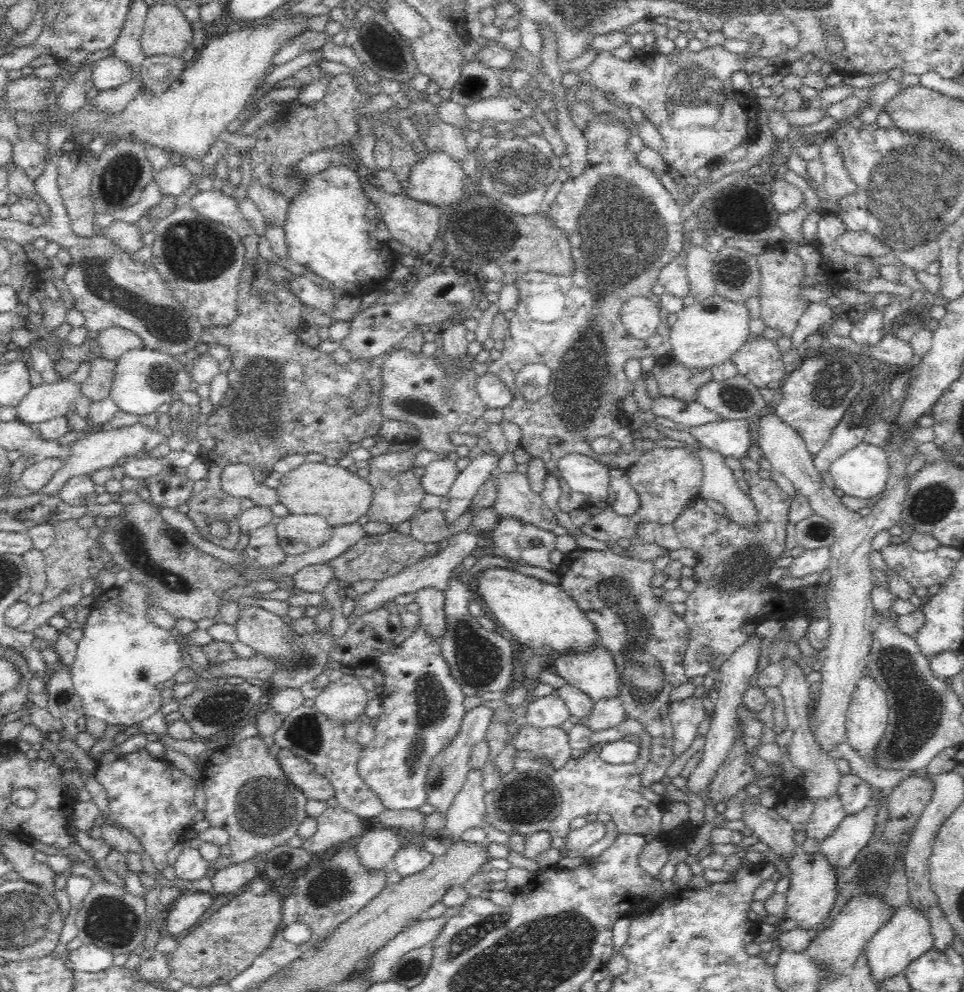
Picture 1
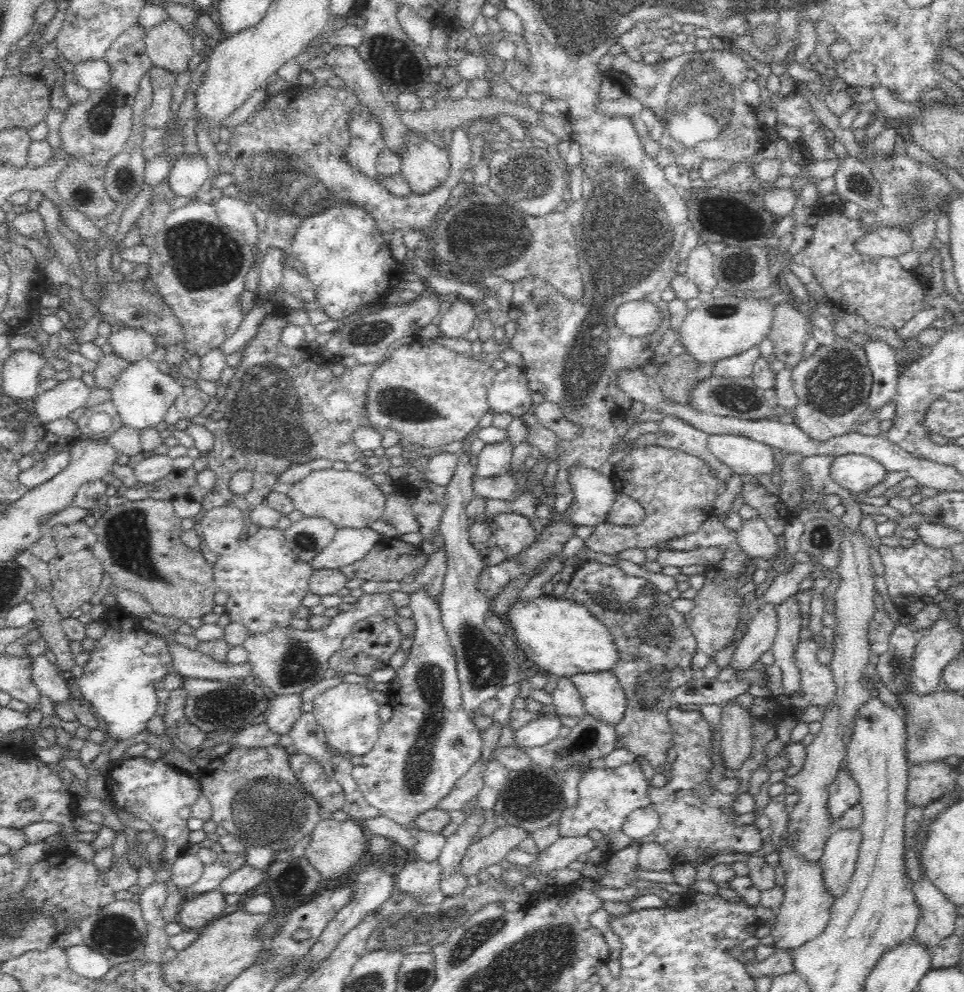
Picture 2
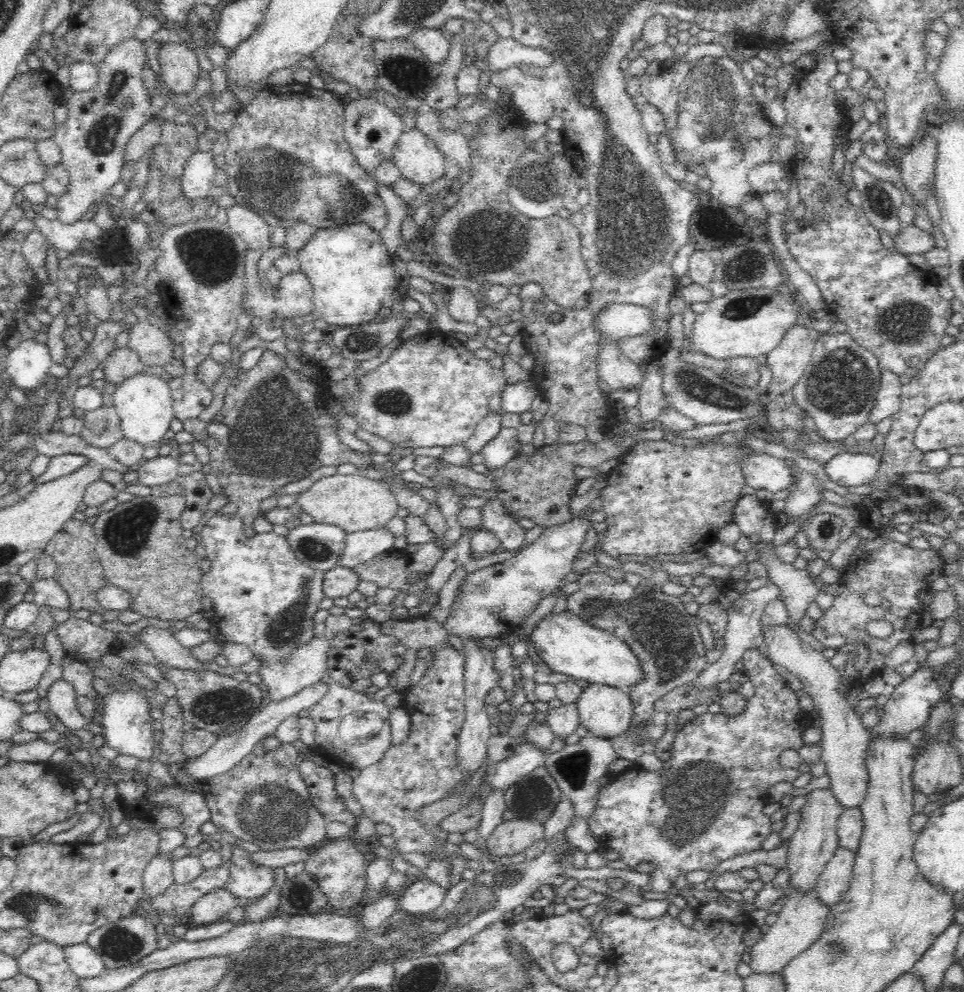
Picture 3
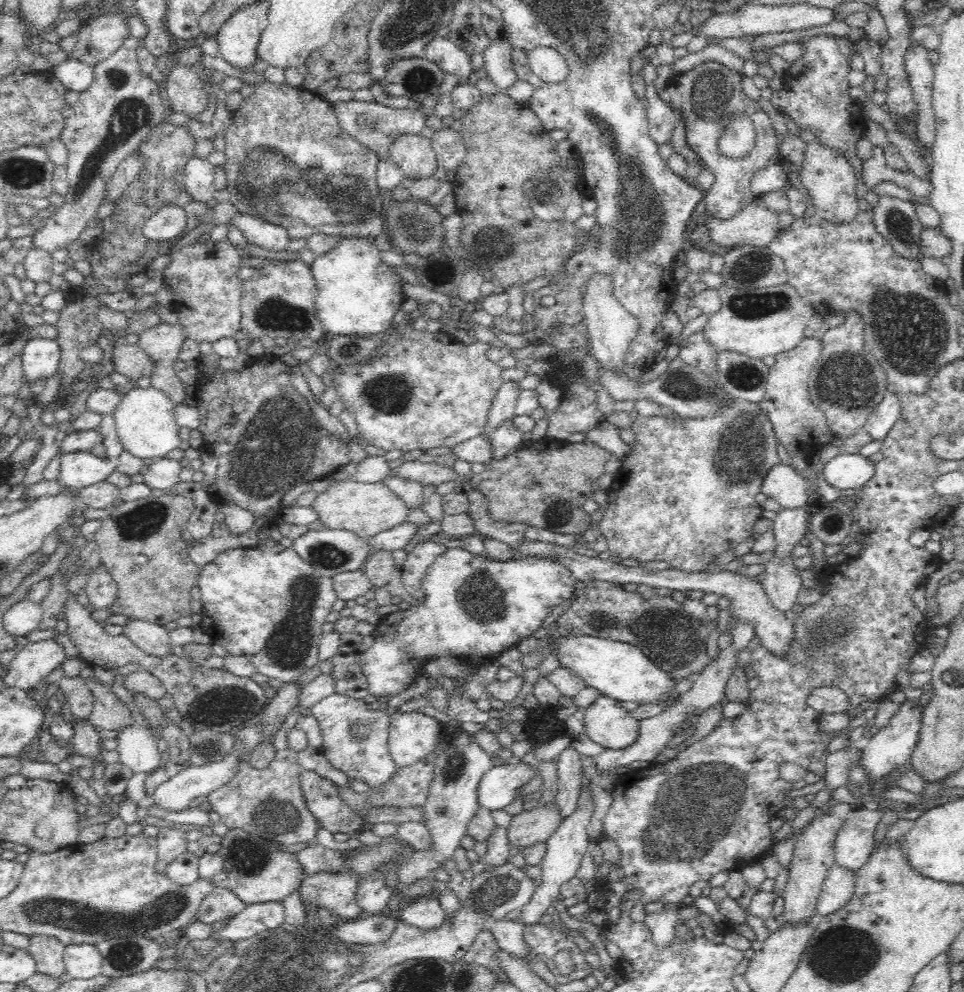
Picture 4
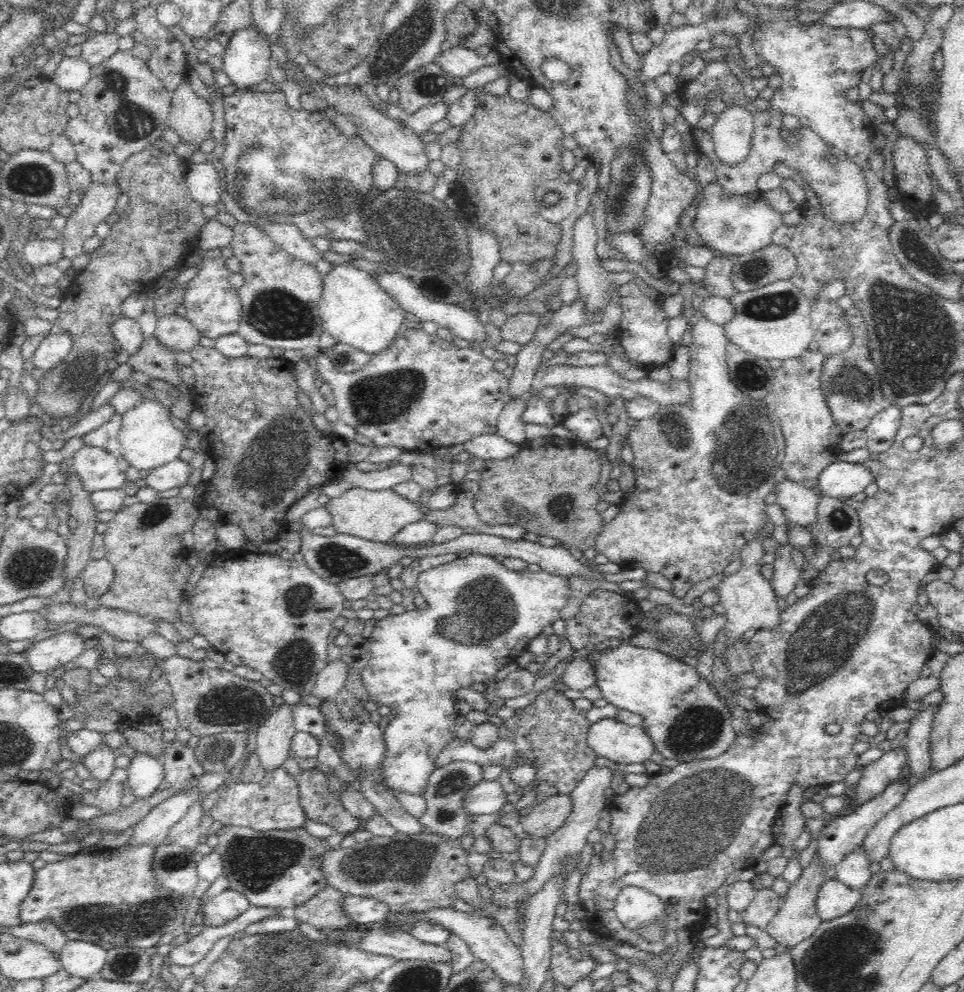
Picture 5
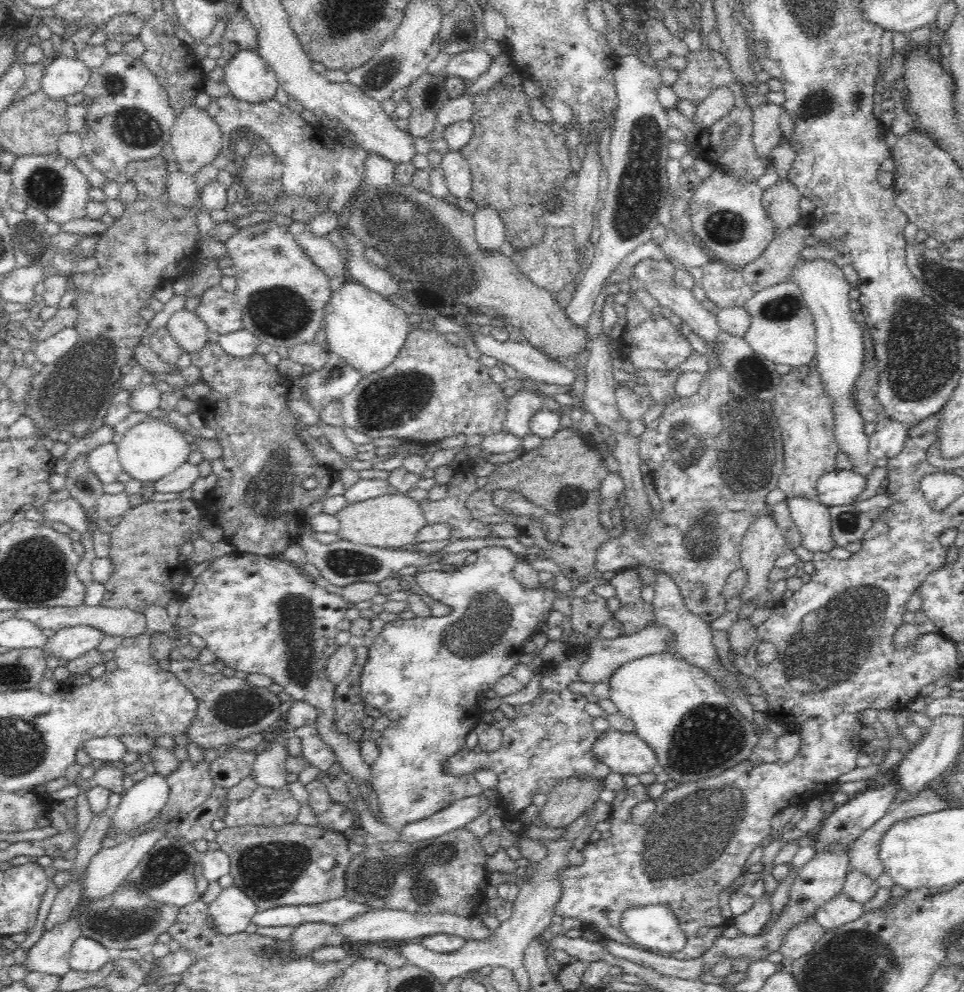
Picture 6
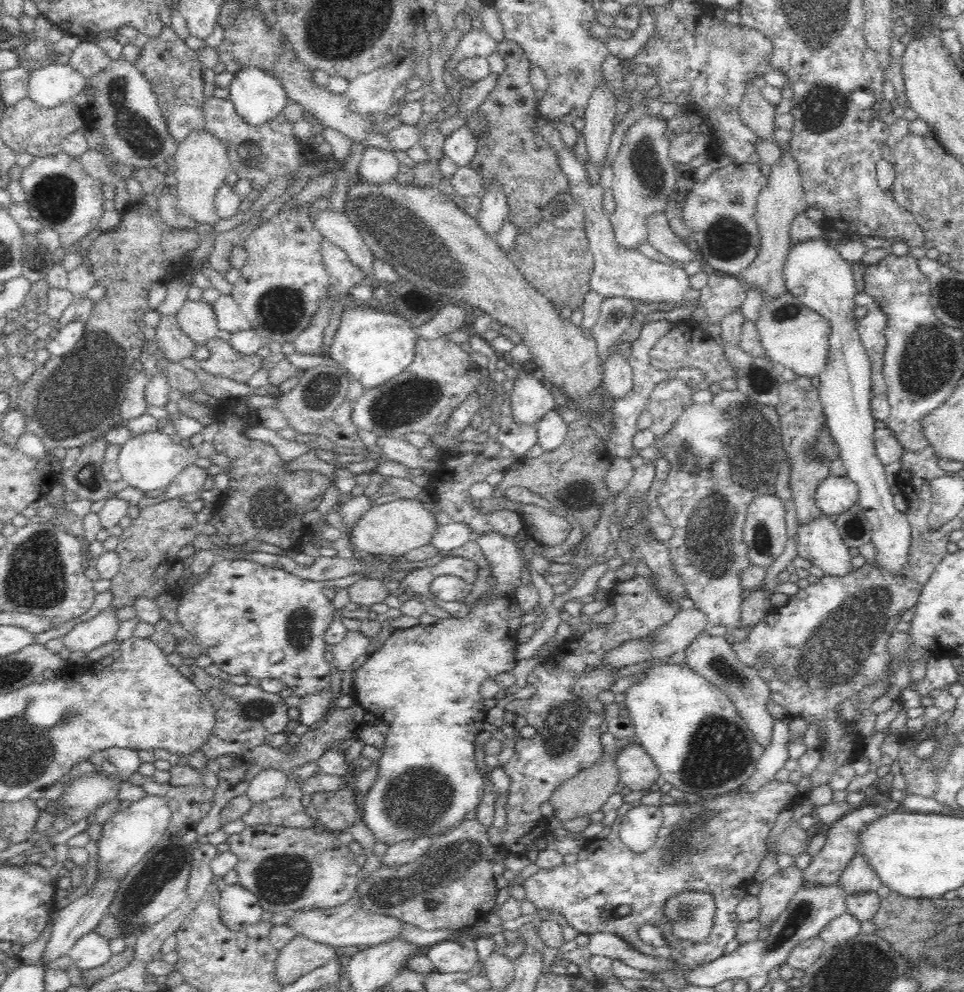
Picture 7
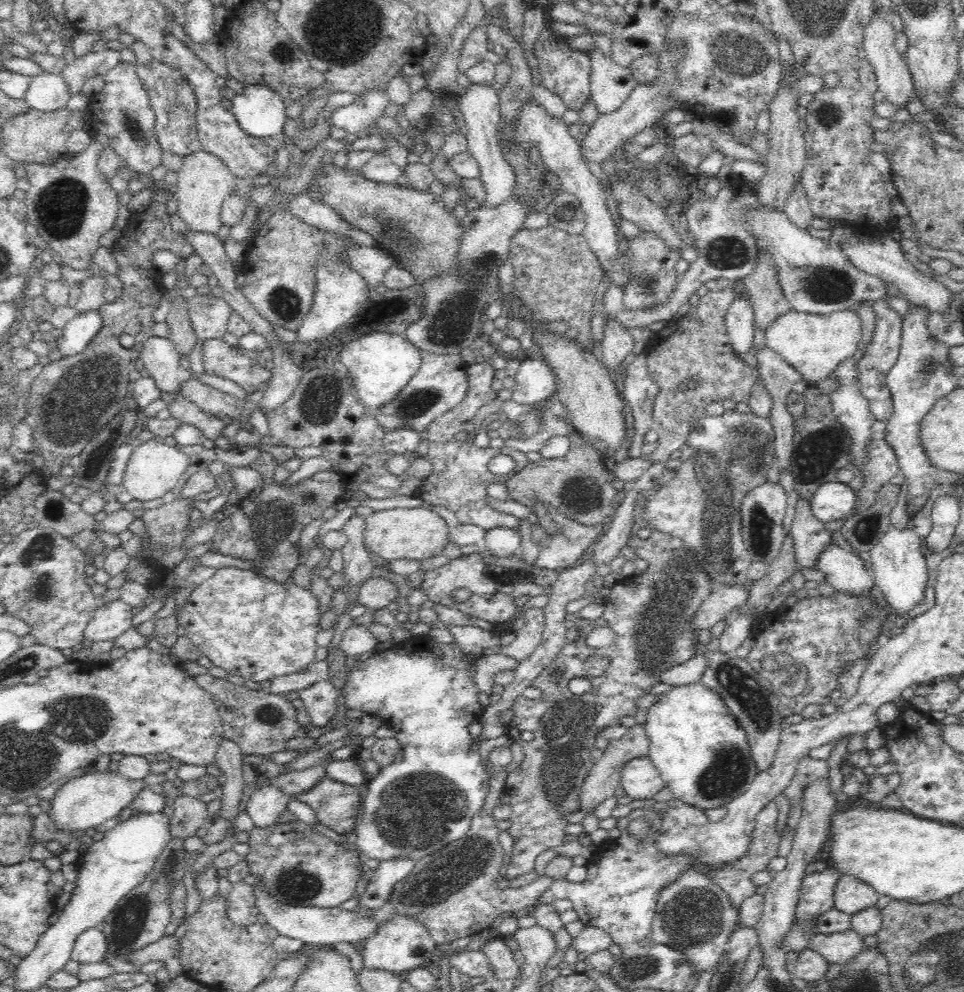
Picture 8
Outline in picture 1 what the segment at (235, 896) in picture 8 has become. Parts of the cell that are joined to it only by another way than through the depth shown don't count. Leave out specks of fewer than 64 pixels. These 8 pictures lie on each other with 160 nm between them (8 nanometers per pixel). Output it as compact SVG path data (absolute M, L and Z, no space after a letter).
M184 892L165 913L166 935L183 937L200 922L200 918L212 908L214 896L198 892Z

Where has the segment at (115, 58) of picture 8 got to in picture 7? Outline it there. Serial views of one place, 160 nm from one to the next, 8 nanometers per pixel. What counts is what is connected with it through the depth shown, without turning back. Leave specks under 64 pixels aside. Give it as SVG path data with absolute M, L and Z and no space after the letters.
M83 40L74 52L71 52L68 65L84 80L89 81L95 74L106 70L112 59L92 40Z

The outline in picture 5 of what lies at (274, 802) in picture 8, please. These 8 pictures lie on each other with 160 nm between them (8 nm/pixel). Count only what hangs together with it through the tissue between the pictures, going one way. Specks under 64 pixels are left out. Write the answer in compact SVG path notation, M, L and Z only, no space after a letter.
M288 703L276 707L256 728L255 751L267 776L274 774L292 756L292 737L297 731L292 722L292 709Z

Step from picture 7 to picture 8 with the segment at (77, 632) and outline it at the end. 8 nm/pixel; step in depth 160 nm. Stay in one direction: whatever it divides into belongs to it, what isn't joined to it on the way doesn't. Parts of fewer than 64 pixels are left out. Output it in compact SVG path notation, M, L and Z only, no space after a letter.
M121 599L101 603L84 631L84 638L93 642L117 639L133 626L133 607Z

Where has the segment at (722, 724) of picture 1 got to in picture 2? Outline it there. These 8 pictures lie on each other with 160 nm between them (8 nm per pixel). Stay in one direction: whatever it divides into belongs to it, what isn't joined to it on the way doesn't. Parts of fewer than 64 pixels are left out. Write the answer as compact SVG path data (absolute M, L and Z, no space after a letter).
M766 605L752 619L747 633L737 644L731 660L736 670L748 670L750 666L761 660L764 652L770 651L779 629L777 605Z

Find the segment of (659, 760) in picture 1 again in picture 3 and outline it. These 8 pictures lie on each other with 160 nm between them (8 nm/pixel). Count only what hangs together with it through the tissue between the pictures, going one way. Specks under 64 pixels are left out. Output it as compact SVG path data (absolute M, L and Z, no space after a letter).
M600 571L586 573L581 577L578 582L580 589L572 596L567 596L568 613L580 617L594 628L621 638L637 656L645 672L645 681L626 690L631 696L634 709L631 729L626 734L609 740L618 758L630 764L635 763L640 755L650 753L653 749L648 745L632 743L632 730L655 718L652 704L656 700L679 686L690 685L702 674L703 668L708 666L707 649L698 631L698 618L686 611L685 604L679 597L655 594L643 584L632 588L627 582L617 582Z

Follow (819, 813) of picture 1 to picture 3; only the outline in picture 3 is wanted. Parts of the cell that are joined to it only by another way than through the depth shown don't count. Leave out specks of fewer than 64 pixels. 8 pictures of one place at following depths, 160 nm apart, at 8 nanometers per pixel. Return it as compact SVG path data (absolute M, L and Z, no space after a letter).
M787 624L768 626L763 630L763 637L767 658L774 665L786 669L788 673L802 681L803 690L812 697L814 713L821 715L819 723L823 732L819 742L823 750L821 760L826 764L827 776L832 783L831 792L844 809L860 807L860 804L866 800L868 786L870 786L870 776L865 763L870 737L868 737L868 730L862 725L859 712L852 711L844 696L838 693L840 678L838 670L822 653L802 641L794 629Z

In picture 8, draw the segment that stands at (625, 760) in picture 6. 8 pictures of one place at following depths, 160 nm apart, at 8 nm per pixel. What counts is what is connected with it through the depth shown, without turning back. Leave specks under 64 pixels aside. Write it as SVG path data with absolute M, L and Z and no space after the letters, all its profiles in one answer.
M634 757L622 768L624 794L634 800L652 799L665 788L658 769L649 757Z

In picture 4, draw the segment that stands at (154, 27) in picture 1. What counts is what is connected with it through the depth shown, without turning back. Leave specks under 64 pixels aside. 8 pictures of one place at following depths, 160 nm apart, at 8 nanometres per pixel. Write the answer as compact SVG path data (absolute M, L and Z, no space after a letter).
M176 66L171 74L167 76L163 85L164 97L168 113L182 113L190 120L198 120L199 115L206 111L208 106L207 92L202 89L202 81L196 74L194 67L191 66Z

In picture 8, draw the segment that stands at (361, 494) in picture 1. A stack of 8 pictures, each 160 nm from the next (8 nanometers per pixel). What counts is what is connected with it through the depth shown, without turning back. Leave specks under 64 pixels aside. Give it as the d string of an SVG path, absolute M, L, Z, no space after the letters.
M394 508L376 511L364 519L364 548L381 564L400 559L422 562L440 554L450 541L448 524L432 508Z

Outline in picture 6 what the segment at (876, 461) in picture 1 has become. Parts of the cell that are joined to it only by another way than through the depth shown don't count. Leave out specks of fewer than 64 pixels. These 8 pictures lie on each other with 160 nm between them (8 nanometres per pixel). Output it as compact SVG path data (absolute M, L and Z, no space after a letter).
M834 469L817 482L817 499L820 504L831 506L852 505L858 494L864 492L866 479L852 469Z

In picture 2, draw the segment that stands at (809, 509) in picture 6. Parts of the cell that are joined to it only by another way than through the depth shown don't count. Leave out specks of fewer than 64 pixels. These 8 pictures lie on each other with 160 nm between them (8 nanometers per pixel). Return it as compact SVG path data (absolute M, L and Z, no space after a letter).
M712 434L707 448L709 454L726 465L732 474L748 474L760 479L779 472L773 449L744 436Z

